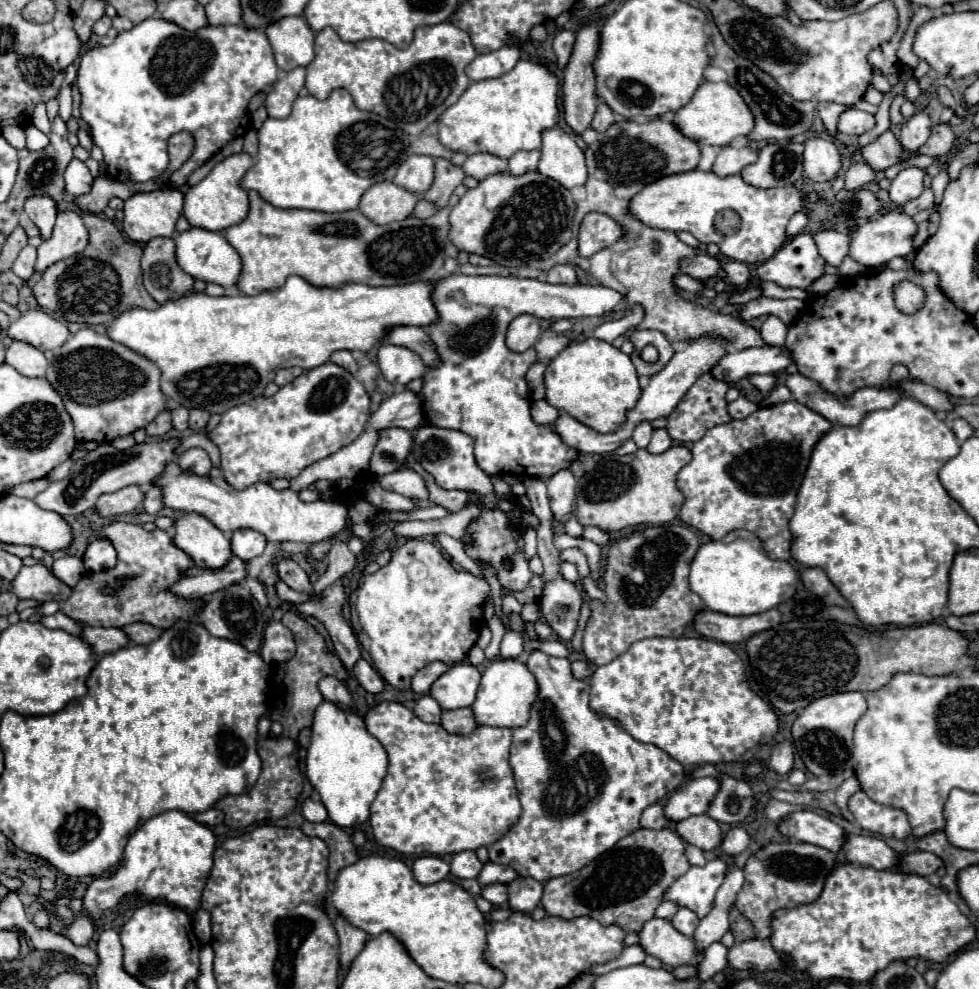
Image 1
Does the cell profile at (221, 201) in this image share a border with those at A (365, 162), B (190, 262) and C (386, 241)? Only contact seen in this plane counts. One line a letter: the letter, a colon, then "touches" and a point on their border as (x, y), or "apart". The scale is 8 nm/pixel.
A: touches (244, 175)
B: touches (208, 229)
C: touches (245, 216)

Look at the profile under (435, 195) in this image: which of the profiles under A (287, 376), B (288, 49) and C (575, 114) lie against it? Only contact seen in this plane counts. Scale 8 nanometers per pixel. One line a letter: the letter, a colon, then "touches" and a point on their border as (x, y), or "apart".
A: apart
B: apart
C: apart

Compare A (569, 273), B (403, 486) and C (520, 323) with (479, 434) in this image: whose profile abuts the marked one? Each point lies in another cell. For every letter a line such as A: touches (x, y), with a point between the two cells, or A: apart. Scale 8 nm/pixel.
A: touches (561, 283)
B: apart
C: touches (507, 330)

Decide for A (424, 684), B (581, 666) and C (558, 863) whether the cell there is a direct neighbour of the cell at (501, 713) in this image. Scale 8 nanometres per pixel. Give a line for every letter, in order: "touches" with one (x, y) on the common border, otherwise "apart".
A: apart
B: apart
C: touches (536, 696)

